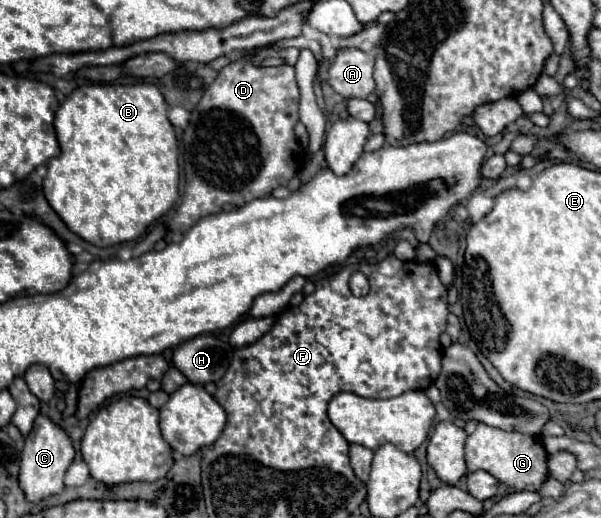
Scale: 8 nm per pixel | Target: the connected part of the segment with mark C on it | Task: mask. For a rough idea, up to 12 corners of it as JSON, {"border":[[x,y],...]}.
{"border":[[39,414],[25,436],[19,486],[39,502],[65,488],[69,434]]}

